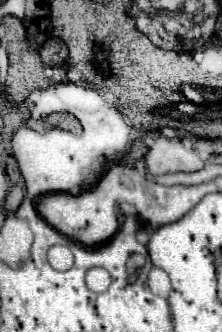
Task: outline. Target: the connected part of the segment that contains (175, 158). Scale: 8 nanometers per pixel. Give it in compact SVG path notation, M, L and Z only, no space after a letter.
M158 137L146 153L146 167L152 175L164 175L178 171L198 171L204 167L204 161L192 149L186 149L180 139Z

